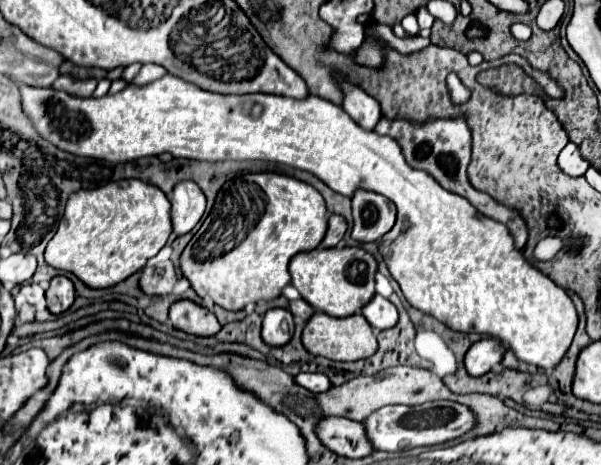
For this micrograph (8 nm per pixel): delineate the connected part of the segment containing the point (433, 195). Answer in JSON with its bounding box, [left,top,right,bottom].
[20,73,578,373]

